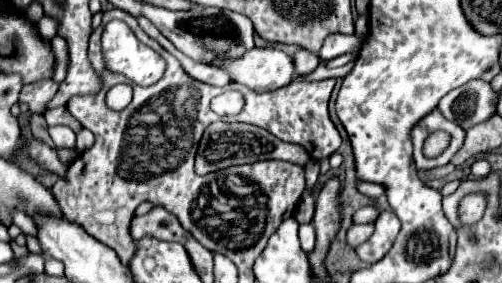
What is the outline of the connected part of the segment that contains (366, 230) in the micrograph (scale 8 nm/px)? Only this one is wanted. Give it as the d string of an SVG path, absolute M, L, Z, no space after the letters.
M353 224L347 230L347 244L357 248L359 244L363 244L369 236L373 234L373 224Z

